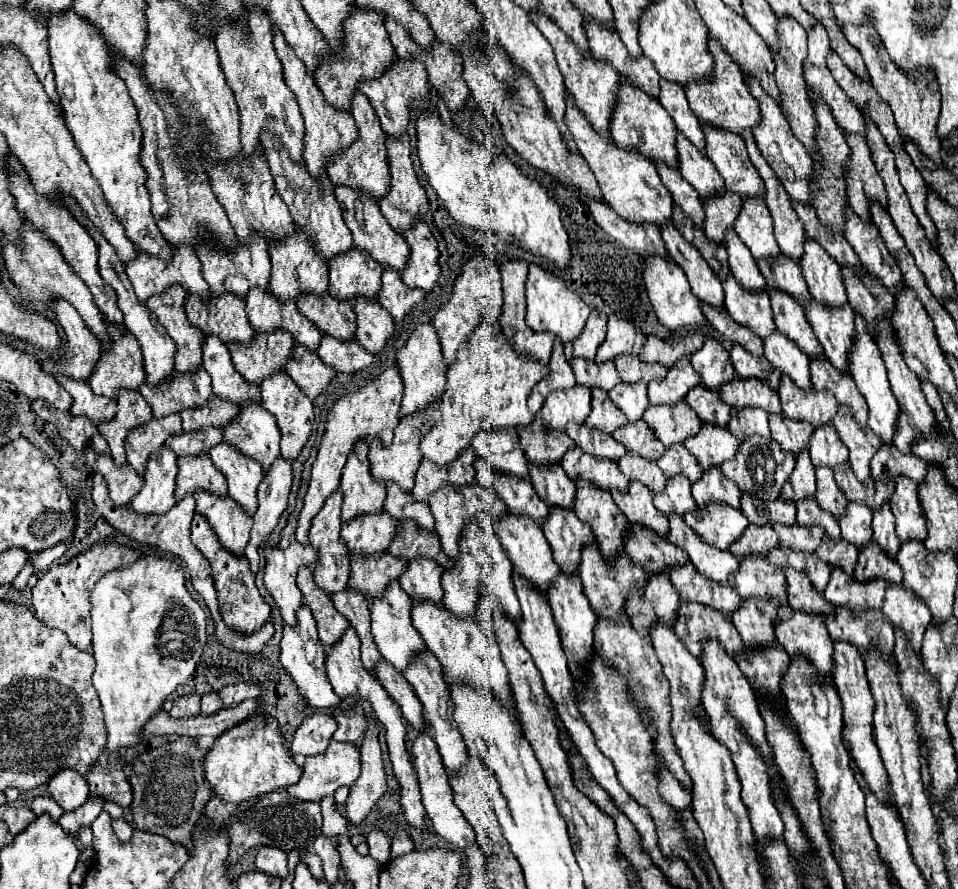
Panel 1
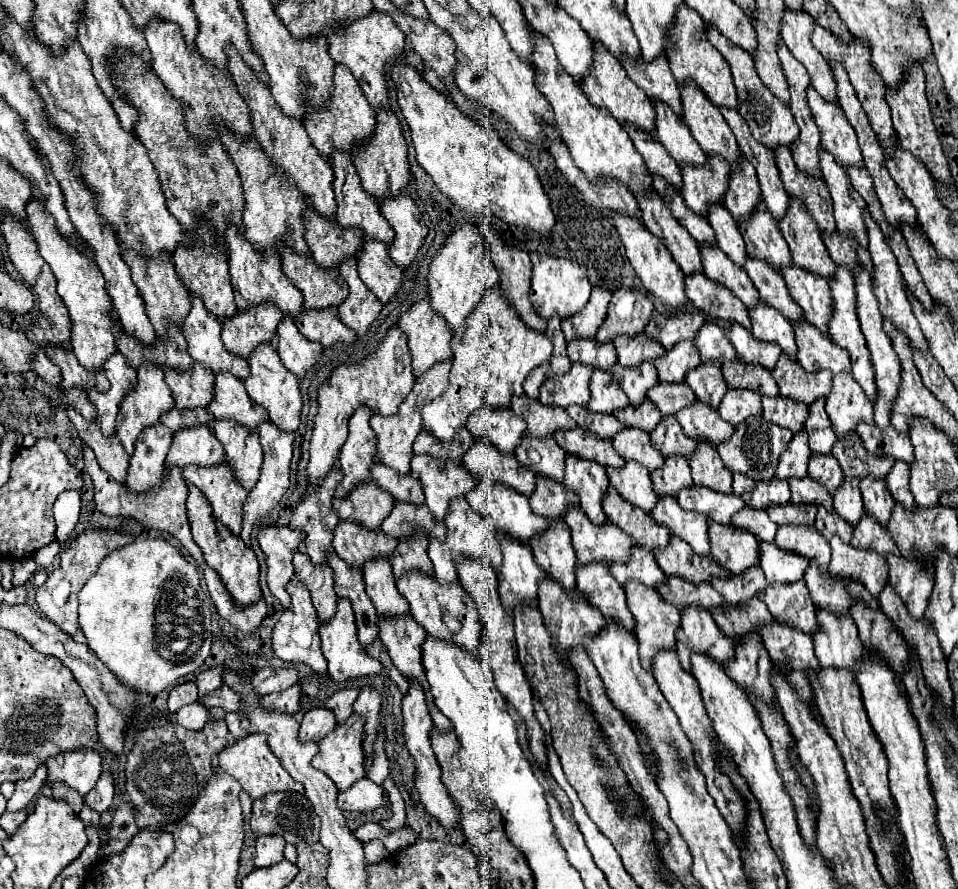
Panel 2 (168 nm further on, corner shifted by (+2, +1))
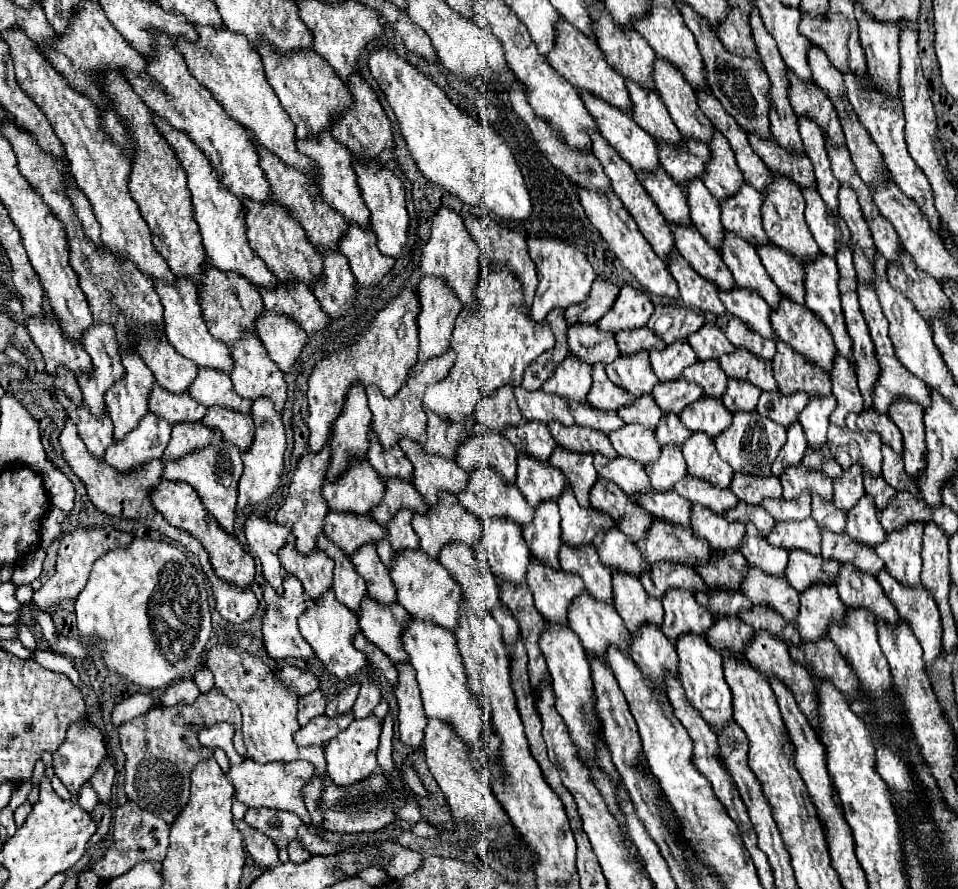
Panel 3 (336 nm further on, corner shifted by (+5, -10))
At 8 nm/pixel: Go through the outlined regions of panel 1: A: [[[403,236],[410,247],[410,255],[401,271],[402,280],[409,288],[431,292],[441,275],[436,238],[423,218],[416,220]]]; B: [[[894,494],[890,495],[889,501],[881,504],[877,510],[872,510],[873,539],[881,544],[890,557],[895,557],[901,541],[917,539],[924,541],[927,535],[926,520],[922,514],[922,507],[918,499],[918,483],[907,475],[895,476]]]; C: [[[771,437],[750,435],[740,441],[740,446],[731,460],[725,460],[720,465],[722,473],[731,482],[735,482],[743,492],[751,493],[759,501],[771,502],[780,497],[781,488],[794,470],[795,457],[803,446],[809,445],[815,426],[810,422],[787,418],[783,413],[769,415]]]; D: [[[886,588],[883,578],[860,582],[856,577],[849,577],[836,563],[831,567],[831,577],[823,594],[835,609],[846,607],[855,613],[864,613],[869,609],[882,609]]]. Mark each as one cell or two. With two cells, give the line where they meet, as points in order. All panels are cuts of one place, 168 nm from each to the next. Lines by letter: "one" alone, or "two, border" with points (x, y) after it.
A: one
B: two, border (888, 502), (891, 513), (894, 516), (895, 533), (901, 540)
C: two, border (771, 436), (783, 449), (795, 456)
D: one

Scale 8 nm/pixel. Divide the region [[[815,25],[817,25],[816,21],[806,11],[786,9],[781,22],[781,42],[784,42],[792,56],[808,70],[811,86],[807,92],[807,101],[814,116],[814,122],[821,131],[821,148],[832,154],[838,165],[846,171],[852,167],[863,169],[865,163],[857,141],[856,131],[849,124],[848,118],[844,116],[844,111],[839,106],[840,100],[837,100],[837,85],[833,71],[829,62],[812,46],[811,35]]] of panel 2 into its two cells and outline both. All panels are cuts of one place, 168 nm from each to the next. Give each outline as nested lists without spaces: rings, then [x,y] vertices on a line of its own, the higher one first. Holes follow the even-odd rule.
[[[786,9],[781,22],[781,42],[784,42],[792,56],[808,70],[812,88],[826,101],[839,106],[836,79],[830,64],[811,43],[815,25],[816,21],[806,11]]]
[[[809,86],[807,101],[817,128],[821,131],[821,148],[834,156],[840,167],[846,171],[852,167],[865,168],[856,131],[840,106],[826,101]]]

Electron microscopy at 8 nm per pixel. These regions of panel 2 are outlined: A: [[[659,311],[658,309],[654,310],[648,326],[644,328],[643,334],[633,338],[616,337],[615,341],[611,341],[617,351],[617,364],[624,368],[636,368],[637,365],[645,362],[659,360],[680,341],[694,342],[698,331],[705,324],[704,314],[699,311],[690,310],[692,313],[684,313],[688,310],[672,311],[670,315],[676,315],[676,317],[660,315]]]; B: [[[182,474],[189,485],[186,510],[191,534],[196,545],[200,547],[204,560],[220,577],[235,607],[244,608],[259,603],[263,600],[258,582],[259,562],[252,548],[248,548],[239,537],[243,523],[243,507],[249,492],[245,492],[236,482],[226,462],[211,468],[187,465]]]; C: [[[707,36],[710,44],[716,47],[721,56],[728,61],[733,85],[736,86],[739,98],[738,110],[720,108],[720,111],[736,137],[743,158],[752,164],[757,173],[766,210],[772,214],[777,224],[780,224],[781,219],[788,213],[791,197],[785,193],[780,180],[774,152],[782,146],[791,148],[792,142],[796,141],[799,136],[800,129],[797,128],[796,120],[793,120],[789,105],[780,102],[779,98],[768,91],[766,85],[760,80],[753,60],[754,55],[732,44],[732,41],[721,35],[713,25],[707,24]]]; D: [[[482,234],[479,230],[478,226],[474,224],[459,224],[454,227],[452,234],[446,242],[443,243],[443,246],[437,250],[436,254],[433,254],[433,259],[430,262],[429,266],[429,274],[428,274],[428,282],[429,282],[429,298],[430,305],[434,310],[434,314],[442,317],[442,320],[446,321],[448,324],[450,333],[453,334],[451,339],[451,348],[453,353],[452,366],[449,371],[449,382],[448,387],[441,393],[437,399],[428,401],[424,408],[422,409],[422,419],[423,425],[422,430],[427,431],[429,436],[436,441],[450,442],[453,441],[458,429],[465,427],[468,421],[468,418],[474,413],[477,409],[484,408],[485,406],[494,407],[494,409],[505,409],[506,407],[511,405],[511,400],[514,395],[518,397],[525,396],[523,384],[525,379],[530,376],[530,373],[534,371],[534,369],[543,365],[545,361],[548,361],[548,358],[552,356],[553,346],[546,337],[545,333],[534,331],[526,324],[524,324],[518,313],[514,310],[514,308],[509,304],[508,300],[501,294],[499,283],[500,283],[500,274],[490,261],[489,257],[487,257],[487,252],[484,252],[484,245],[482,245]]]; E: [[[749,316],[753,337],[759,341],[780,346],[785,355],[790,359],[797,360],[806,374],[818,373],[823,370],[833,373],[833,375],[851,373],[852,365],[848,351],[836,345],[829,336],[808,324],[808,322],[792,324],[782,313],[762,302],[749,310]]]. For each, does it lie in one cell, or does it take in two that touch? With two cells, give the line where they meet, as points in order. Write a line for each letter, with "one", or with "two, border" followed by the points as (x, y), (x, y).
A: two, border (642, 334), (647, 338), (655, 339), (666, 351)
B: two, border (189, 486), (193, 485), (201, 492), (211, 507), (212, 514), (238, 537)
C: two, border (737, 110), (745, 120), (751, 134), (773, 152)
D: two, border (498, 286), (492, 286), (483, 295), (479, 303), (467, 315), (454, 333)
E: two, border (793, 324), (795, 342), (797, 359)

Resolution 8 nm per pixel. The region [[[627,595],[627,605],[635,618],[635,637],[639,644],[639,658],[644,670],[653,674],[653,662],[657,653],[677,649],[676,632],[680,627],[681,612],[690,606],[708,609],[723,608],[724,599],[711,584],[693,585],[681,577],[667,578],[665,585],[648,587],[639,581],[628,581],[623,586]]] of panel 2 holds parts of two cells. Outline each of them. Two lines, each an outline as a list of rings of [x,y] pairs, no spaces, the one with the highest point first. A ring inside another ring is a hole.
[[[681,577],[667,578],[665,585],[657,586],[657,592],[669,605],[684,612],[690,606],[708,609],[723,608],[724,599],[711,584],[693,585]]]
[[[628,581],[623,586],[627,595],[627,605],[635,618],[635,637],[639,644],[639,658],[644,670],[653,674],[653,662],[657,653],[661,651],[674,651],[677,649],[676,632],[680,627],[681,612],[675,606],[669,605],[660,597],[657,588],[648,587],[639,581]]]

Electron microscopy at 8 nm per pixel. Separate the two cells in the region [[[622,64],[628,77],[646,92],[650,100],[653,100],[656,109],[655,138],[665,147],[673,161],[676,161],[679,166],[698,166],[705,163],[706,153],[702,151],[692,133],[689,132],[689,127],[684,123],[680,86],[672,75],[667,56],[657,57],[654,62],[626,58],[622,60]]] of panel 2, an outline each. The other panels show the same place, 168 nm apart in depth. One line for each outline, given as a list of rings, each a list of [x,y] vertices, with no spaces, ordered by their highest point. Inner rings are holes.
[[[660,56],[654,62],[644,60],[622,60],[626,74],[650,100],[666,103],[676,116],[683,118],[683,105],[680,86],[670,70],[667,56]]]
[[[653,100],[656,109],[655,138],[665,147],[673,161],[679,166],[698,166],[705,163],[706,153],[697,144],[696,139],[683,118],[661,101]]]

